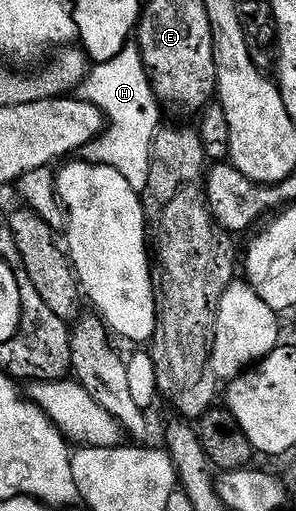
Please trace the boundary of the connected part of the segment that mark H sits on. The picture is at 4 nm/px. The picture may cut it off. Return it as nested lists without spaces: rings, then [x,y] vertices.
[[[126,44],[111,60],[93,62],[79,83],[79,94],[95,104],[106,120],[103,132],[83,147],[84,157],[115,168],[133,190],[144,191],[149,186],[151,140],[162,121],[162,107],[153,95],[143,56],[136,44]]]

